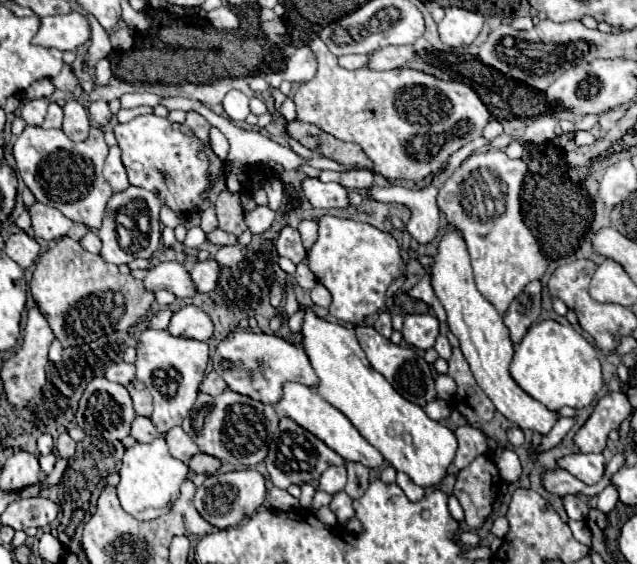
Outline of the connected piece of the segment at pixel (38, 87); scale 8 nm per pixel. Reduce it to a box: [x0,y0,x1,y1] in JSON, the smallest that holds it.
[21,79,55,101]

